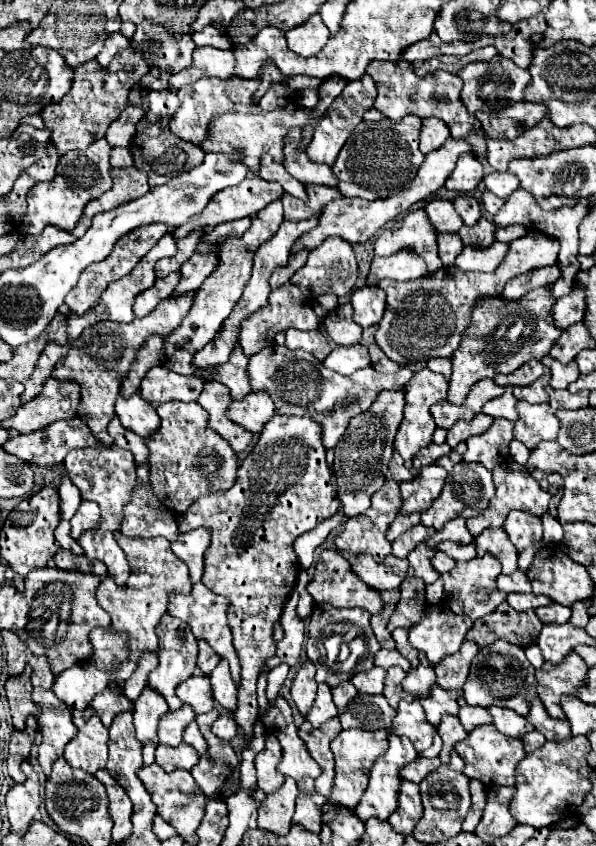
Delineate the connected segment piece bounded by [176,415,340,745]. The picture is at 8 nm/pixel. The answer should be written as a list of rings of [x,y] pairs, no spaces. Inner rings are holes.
[[[274,415],[260,433],[260,441],[252,449],[252,453],[238,467],[238,475],[234,485],[220,495],[202,495],[184,515],[178,515],[178,531],[192,531],[198,527],[206,527],[210,531],[212,543],[206,551],[206,567],[202,583],[232,601],[228,609],[228,625],[234,635],[234,647],[242,665],[242,681],[238,689],[238,707],[234,711],[234,719],[238,727],[244,731],[246,745],[254,737],[254,723],[258,717],[256,703],[256,681],[260,675],[260,667],[268,657],[276,655],[276,643],[272,639],[272,627],[284,609],[288,595],[292,595],[296,587],[294,573],[298,569],[298,559],[294,555],[292,543],[302,533],[314,529],[320,521],[332,517],[338,511],[338,495],[332,487],[332,469],[326,463],[326,451],[322,447],[322,431],[320,423],[308,417],[286,417]]]

